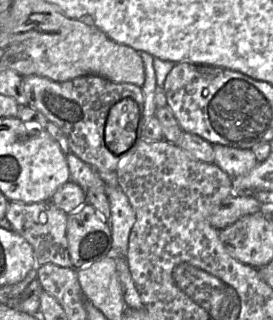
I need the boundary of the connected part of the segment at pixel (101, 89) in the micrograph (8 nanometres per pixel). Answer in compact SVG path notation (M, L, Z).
M85 75L72 80L58 82L42 76L23 77L23 89L28 99L28 106L45 115L61 128L66 135L70 152L77 155L93 169L104 172L116 172L118 162L126 152L120 155L112 153L105 143L105 126L111 107L124 98L132 98L139 107L140 120L137 140L144 140L141 115L144 109L144 93L140 86L131 83L117 83L97 75Z

